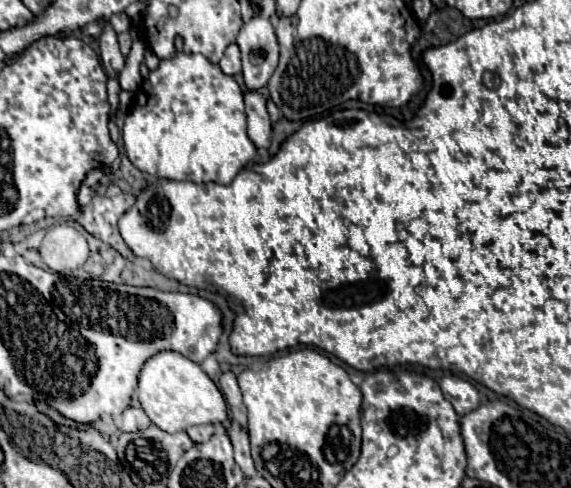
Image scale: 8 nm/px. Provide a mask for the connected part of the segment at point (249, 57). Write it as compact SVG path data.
M252 17L240 27L236 43L242 51L242 73L248 89L260 89L278 65L278 41L270 19Z

